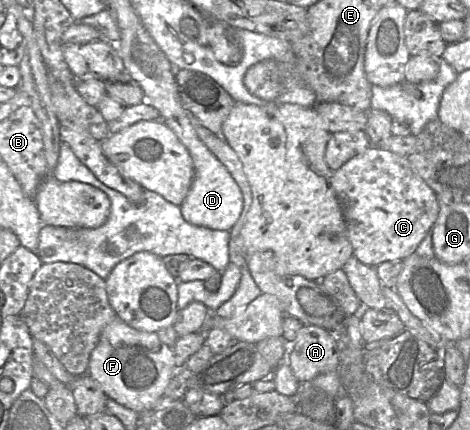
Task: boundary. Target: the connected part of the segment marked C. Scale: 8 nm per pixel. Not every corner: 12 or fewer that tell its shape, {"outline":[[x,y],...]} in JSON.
{"outline":[[408,157],[333,172],[353,256],[415,253],[440,211]]}

